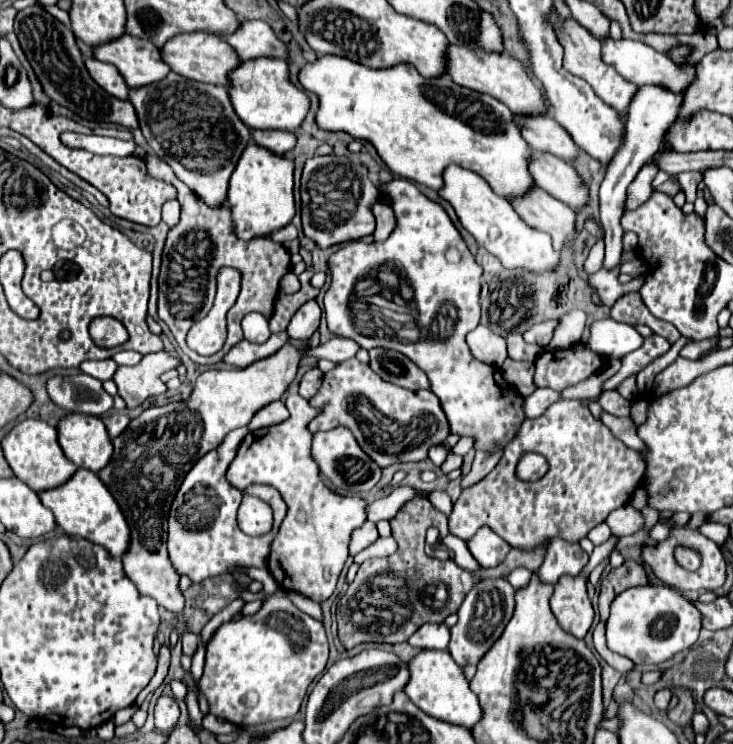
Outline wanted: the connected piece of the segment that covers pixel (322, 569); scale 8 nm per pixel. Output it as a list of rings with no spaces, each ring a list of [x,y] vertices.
[[[299,394],[289,396],[285,402],[291,416],[277,426],[249,432],[227,470],[227,480],[237,488],[267,484],[281,494],[289,510],[271,544],[269,572],[279,586],[323,602],[335,590],[339,572],[349,556],[347,544],[351,532],[365,522],[367,502],[361,498],[343,498],[321,482],[317,466],[311,462],[311,432],[307,430],[307,422],[317,416],[315,408]]]

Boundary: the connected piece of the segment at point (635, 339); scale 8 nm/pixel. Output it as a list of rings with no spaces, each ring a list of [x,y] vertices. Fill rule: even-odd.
[[[603,318],[589,324],[589,338],[583,344],[605,358],[623,358],[643,344],[643,336],[629,324]]]

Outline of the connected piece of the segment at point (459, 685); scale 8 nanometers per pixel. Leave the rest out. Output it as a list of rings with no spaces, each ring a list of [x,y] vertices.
[[[441,650],[419,652],[409,662],[409,670],[411,670],[411,680],[407,684],[405,694],[425,714],[429,714],[437,720],[449,722],[449,724],[465,726],[465,728],[473,728],[483,718],[479,698],[469,690],[469,682],[463,674],[463,670],[453,662],[453,658],[447,650],[443,650],[443,652]]]

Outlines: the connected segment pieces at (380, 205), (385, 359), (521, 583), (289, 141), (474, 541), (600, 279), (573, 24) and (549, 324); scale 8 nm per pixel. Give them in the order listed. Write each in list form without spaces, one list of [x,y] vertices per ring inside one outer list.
[[[379,200],[375,206],[373,206],[373,214],[377,218],[377,228],[373,232],[375,240],[385,240],[391,230],[395,228],[395,216],[393,216],[393,208],[387,200]]]
[[[383,348],[369,350],[369,356],[371,356],[371,370],[379,374],[385,382],[403,386],[407,390],[429,388],[427,374],[423,374],[423,370],[419,370],[419,366],[415,366],[407,356]]]
[[[515,568],[515,570],[507,576],[507,580],[509,580],[509,584],[511,584],[515,590],[521,590],[521,588],[525,588],[525,586],[529,584],[531,574],[533,574],[533,572],[529,572],[527,568]]]
[[[253,130],[251,138],[255,144],[267,150],[273,150],[275,154],[287,154],[297,144],[295,134],[283,132],[283,130]]]
[[[481,526],[477,534],[467,540],[467,548],[483,568],[493,568],[501,564],[511,550],[511,546],[489,526]]]
[[[620,264],[612,269],[601,269],[595,274],[589,276],[587,284],[591,290],[597,290],[599,298],[603,304],[607,304],[609,308],[615,304],[615,300],[625,294],[625,292],[637,292],[639,286],[643,284],[643,278],[635,278],[629,284],[619,284],[618,276],[620,274]]]
[[[553,10],[553,14],[551,14],[551,24],[553,24],[553,30],[555,30],[559,42],[561,42],[563,48],[565,48],[565,56],[563,56],[563,66],[565,66],[565,70],[569,70],[571,74],[575,74],[575,76],[583,78],[585,82],[589,82],[591,88],[595,90],[595,94],[597,94],[607,106],[615,108],[619,114],[625,116],[625,114],[627,114],[627,108],[629,108],[629,104],[631,104],[631,100],[633,100],[635,94],[637,94],[637,86],[631,84],[631,82],[627,82],[623,76],[619,76],[617,70],[615,70],[611,64],[603,62],[603,58],[601,58],[601,42],[599,42],[597,38],[593,38],[577,20],[569,18],[567,22],[561,24],[559,18],[557,18],[557,12]]]
[[[545,320],[541,324],[535,324],[535,326],[531,326],[529,330],[523,332],[523,338],[529,344],[537,344],[541,348],[547,348],[551,338],[553,338],[553,332],[555,332],[557,324],[559,324],[559,320]]]

